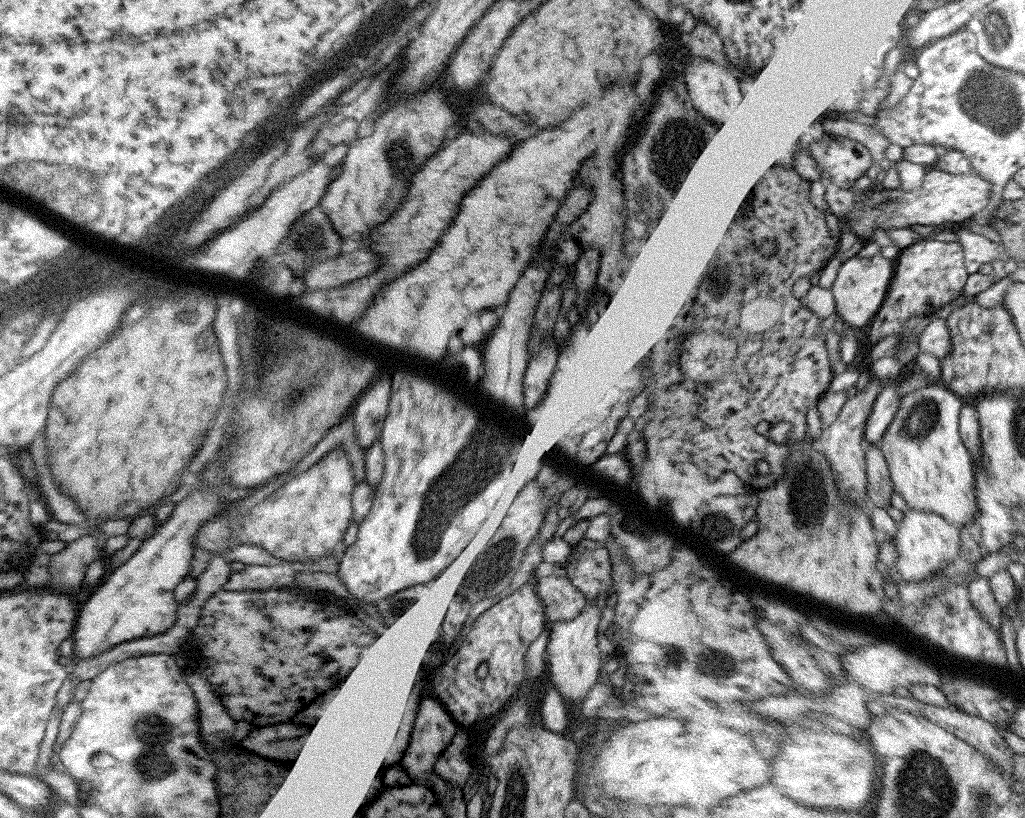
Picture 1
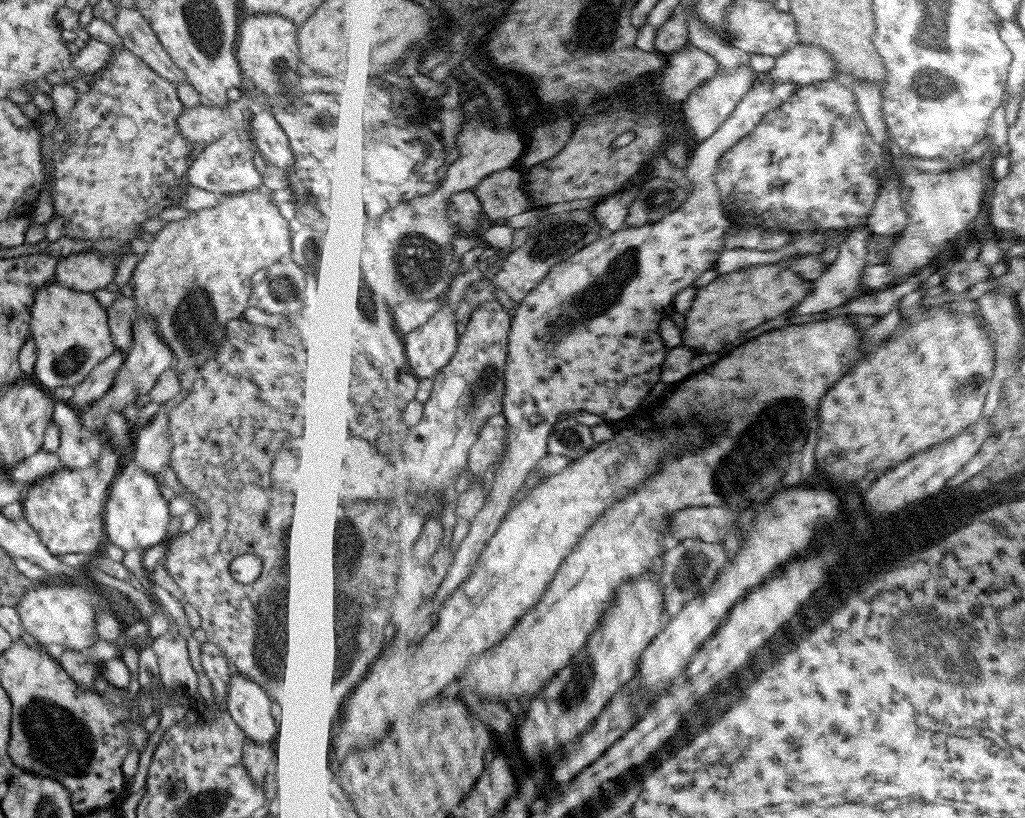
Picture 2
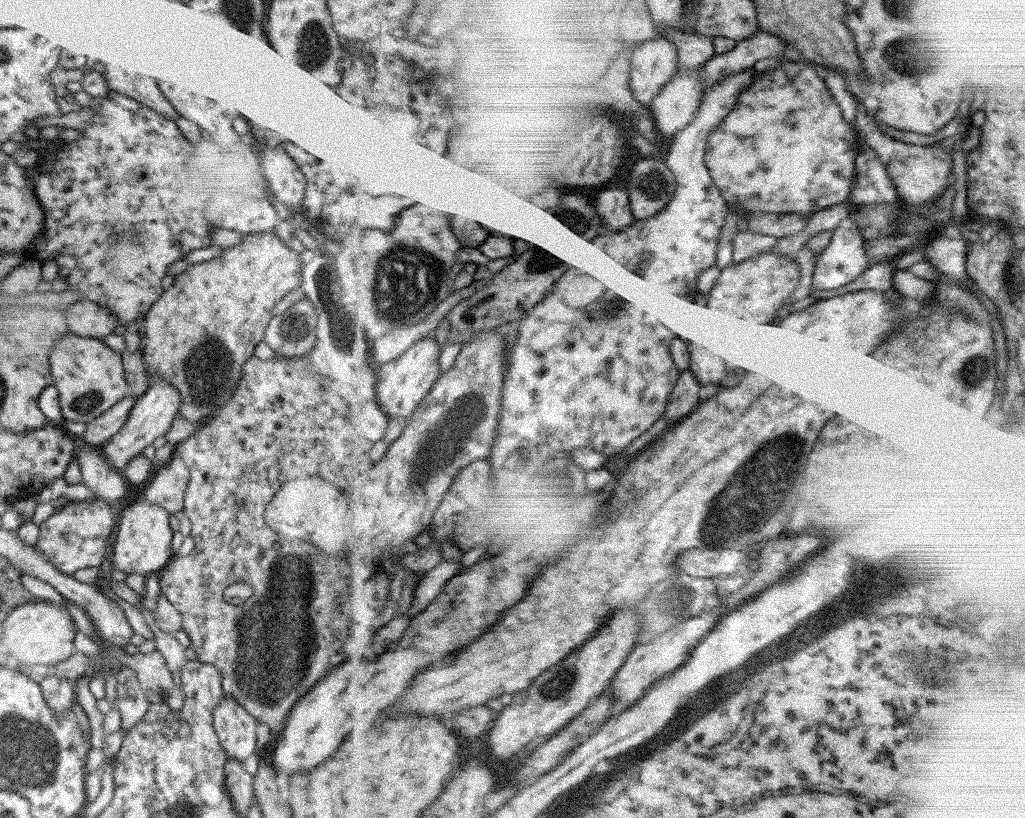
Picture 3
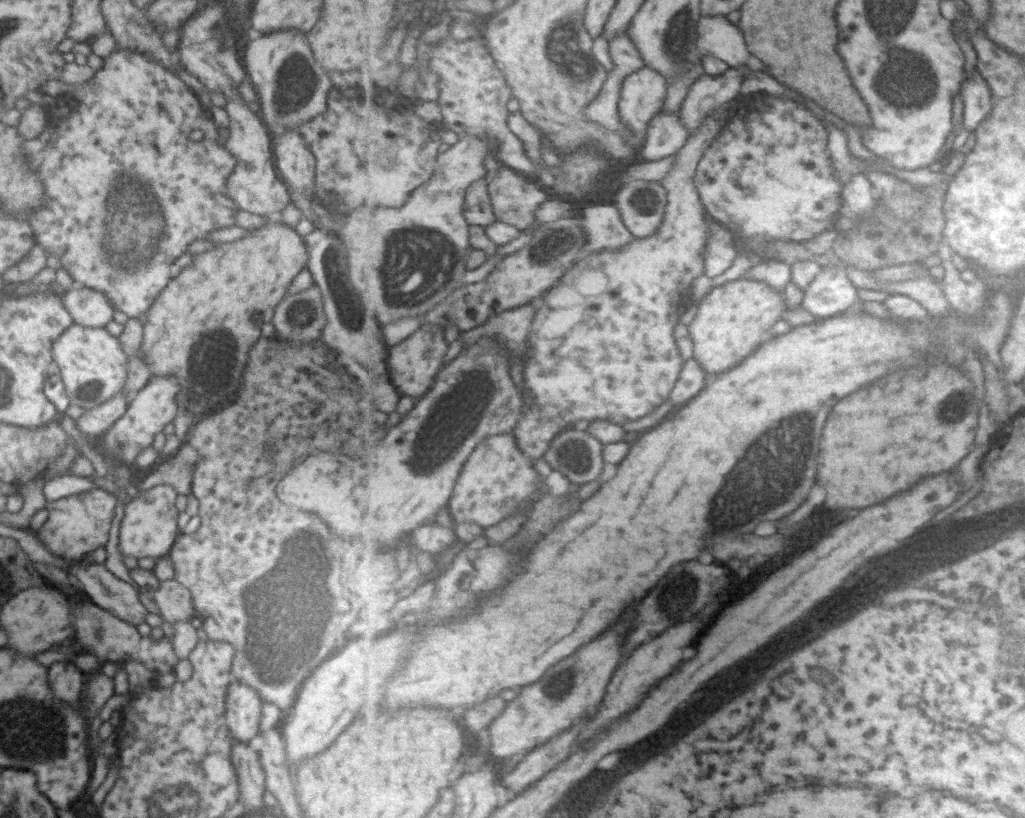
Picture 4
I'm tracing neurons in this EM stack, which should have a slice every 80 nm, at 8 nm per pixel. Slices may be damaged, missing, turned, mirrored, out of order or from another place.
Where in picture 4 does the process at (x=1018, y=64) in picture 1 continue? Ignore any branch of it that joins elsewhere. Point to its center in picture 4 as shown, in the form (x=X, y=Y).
(x=18, y=814)

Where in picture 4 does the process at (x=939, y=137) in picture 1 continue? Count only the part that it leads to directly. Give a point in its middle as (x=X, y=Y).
(x=24, y=727)

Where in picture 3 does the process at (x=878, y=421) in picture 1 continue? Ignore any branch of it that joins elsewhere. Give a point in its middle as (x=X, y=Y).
(x=98, y=432)

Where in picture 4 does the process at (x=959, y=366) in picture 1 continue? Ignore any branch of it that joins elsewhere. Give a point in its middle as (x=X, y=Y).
(x=13, y=455)

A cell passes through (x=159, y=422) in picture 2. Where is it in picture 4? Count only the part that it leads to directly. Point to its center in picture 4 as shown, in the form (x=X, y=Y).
(x=176, y=472)

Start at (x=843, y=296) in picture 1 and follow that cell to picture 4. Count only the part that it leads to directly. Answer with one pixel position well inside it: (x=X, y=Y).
(x=148, y=529)

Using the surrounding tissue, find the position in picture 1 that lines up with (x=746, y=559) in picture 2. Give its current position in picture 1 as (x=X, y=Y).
(x=253, y=250)

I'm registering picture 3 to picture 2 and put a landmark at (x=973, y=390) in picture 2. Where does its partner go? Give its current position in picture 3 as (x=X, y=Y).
(x=982, y=373)

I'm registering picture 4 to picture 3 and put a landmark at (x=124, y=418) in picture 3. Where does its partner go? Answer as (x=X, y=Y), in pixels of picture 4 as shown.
(x=131, y=403)

